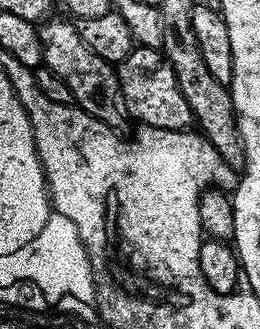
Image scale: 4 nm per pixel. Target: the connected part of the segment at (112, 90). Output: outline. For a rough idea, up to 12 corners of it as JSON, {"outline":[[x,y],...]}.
{"outline":[[76,22],[40,24],[42,64],[73,103],[120,128],[114,64],[87,49]]}

